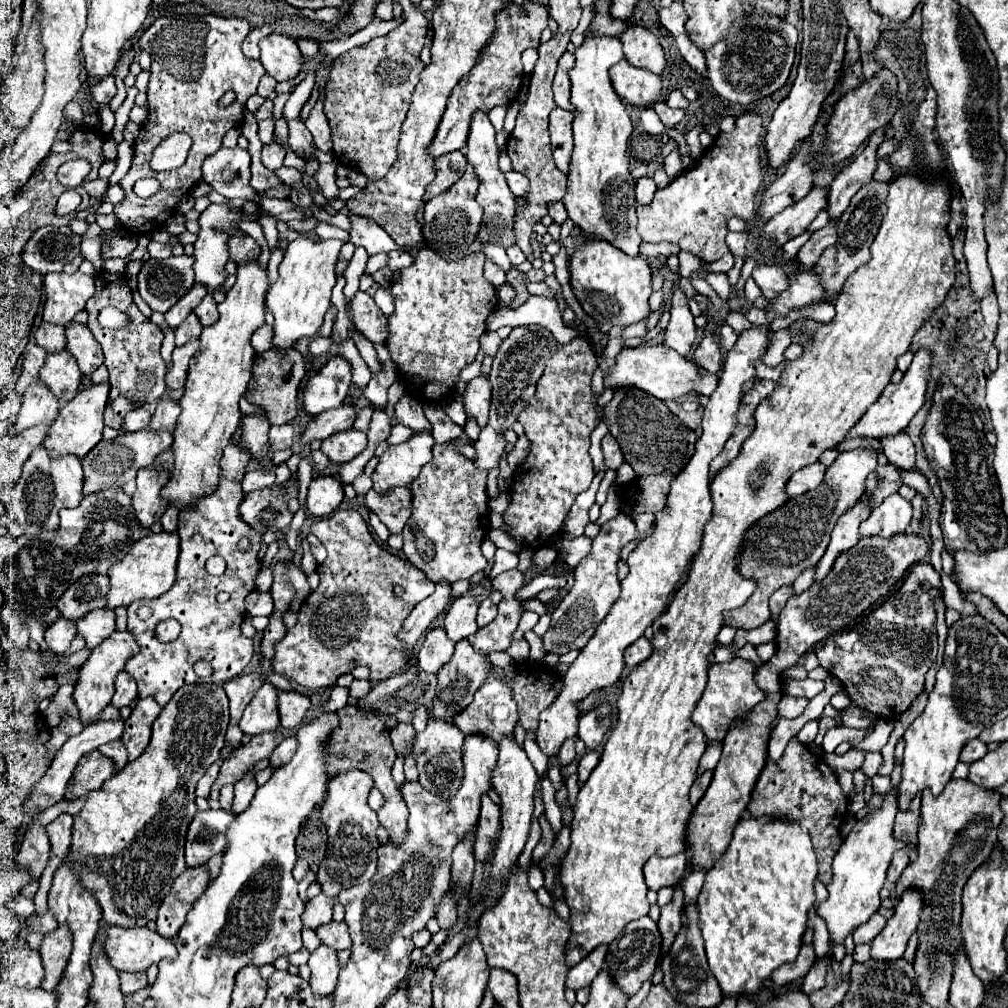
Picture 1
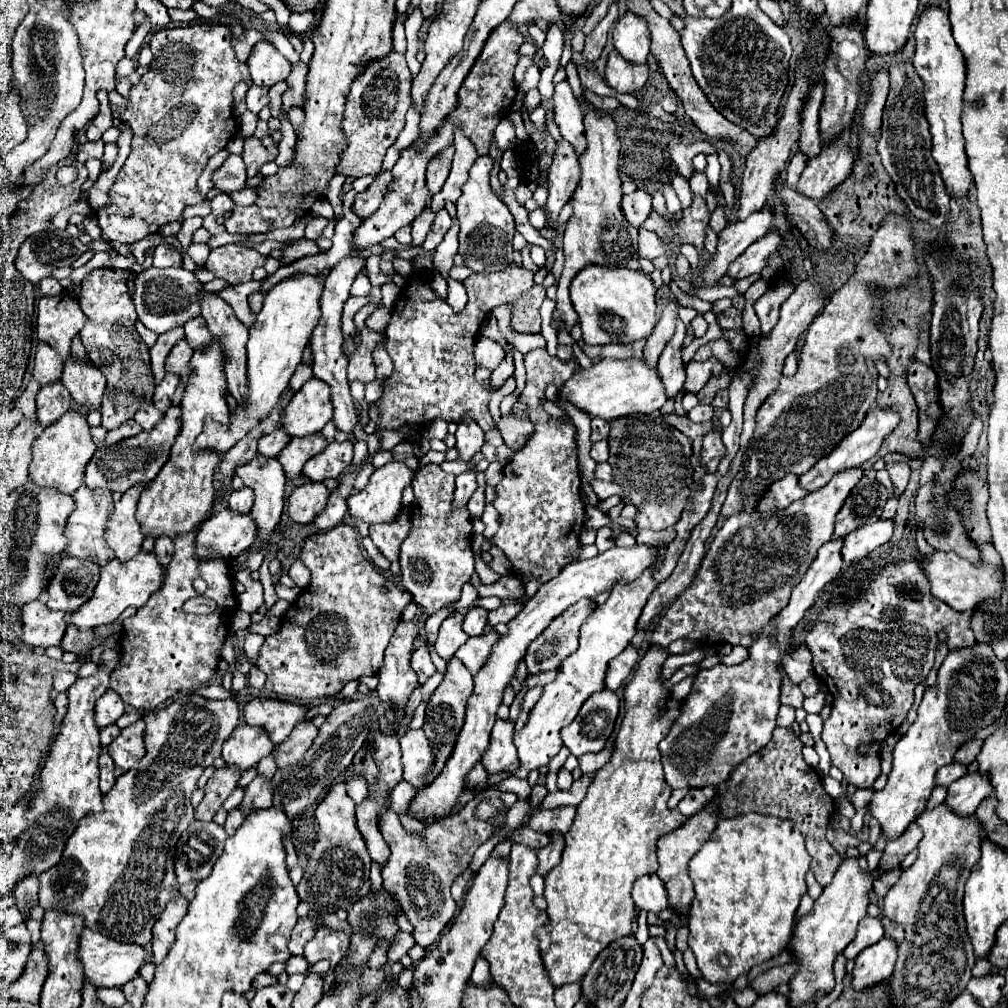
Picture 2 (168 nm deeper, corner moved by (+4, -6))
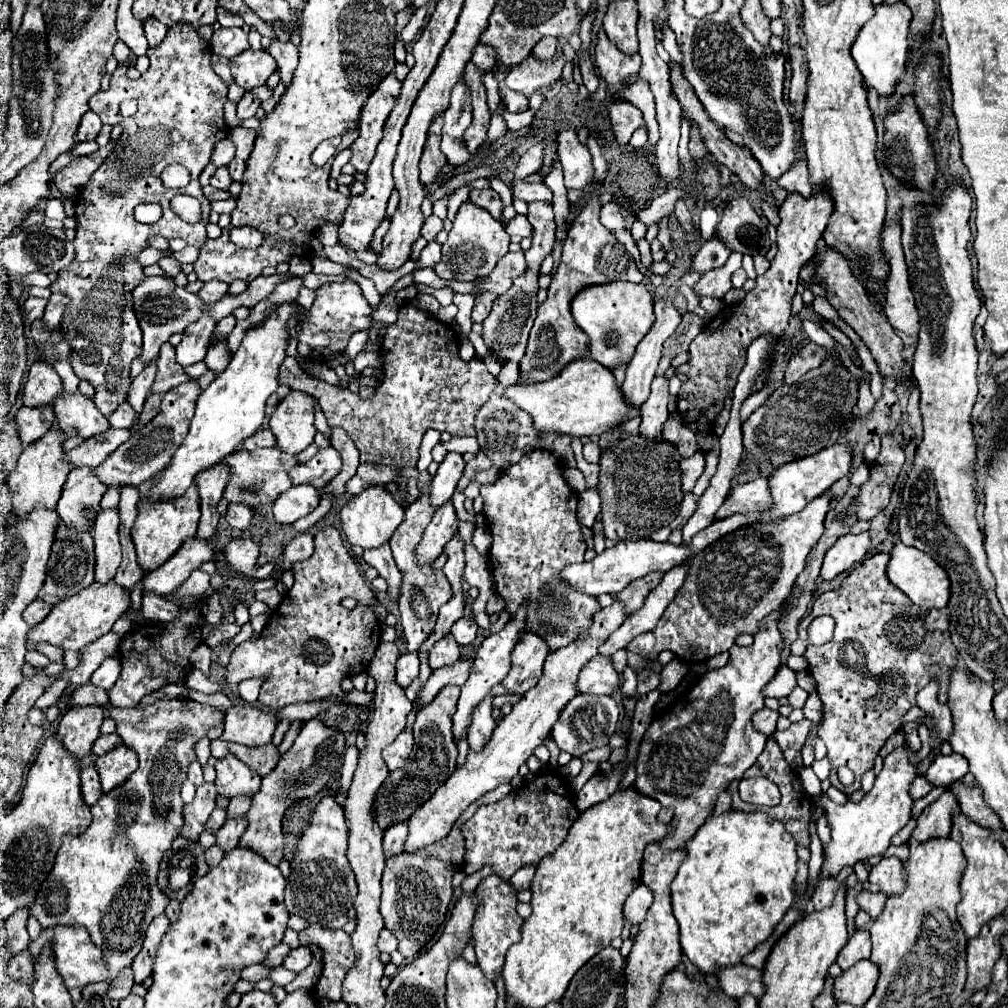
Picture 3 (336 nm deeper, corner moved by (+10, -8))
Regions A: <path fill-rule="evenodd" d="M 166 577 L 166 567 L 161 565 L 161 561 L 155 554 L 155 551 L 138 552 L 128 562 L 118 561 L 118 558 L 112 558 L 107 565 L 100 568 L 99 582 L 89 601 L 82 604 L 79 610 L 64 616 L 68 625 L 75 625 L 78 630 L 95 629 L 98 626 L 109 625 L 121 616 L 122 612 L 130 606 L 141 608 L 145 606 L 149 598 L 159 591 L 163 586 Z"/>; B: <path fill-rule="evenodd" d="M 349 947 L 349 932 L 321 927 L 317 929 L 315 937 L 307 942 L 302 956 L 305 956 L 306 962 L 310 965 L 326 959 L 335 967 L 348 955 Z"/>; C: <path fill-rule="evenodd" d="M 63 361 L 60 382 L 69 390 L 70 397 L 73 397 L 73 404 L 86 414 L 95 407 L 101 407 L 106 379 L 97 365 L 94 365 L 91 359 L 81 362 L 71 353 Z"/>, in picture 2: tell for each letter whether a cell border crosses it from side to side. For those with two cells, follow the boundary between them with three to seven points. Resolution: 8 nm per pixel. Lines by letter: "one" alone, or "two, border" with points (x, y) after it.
A: one
B: one
C: one

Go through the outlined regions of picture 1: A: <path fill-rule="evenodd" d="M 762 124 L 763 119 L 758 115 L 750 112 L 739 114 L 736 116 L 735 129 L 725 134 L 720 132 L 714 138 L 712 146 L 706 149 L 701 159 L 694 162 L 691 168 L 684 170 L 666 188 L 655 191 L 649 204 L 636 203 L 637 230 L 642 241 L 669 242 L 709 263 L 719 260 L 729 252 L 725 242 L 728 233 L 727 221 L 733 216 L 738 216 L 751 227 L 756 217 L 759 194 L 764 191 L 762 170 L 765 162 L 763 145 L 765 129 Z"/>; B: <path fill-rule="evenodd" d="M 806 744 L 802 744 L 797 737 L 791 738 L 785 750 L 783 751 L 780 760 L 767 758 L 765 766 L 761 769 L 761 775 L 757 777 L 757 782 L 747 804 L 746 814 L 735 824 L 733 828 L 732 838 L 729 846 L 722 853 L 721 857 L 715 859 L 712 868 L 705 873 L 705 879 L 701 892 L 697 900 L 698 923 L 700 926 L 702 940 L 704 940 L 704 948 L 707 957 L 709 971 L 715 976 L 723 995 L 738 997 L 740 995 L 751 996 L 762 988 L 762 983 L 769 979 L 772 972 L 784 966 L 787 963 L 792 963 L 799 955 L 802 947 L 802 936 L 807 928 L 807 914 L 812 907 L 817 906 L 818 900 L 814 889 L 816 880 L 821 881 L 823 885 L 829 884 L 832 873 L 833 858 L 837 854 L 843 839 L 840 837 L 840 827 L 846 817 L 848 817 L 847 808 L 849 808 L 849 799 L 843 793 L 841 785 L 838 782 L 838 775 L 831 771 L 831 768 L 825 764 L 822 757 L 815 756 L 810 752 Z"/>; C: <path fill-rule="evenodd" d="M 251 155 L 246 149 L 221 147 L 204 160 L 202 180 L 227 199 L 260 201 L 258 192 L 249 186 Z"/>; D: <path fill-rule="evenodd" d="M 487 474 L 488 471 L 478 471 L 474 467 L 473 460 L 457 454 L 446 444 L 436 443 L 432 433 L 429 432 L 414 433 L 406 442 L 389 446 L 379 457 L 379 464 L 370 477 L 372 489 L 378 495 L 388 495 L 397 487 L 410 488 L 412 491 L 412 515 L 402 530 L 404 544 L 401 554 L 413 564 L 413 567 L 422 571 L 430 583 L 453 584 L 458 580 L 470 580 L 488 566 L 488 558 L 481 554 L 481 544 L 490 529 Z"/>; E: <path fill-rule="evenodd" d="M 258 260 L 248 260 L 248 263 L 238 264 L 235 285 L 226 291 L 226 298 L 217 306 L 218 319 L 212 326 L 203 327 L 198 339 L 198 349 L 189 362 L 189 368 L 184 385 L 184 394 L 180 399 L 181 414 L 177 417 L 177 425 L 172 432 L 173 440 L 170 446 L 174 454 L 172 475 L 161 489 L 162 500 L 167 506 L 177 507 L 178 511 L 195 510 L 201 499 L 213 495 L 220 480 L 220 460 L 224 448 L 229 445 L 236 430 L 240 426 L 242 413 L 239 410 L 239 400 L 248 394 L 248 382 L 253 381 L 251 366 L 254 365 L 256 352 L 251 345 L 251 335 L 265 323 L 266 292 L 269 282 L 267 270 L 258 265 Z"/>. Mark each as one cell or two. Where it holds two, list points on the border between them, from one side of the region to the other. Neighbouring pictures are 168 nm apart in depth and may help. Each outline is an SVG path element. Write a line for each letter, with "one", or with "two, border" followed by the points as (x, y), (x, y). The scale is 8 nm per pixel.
A: one
B: two, border (746, 815), (766, 815), (801, 824), (807, 831), (815, 852), (817, 879)
C: one
D: two, border (436, 443), (432, 447), (431, 458), (410, 483), (410, 487)
E: one

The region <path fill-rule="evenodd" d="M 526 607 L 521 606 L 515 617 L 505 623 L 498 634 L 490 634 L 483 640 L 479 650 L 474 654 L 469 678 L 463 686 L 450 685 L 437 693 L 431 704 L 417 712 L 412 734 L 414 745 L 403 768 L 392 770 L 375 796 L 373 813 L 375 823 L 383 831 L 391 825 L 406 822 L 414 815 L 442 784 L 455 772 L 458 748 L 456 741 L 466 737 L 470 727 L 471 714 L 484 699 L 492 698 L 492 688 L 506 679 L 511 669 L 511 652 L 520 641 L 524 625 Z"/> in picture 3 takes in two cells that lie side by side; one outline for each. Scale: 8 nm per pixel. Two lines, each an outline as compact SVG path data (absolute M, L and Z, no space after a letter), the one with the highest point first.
M524 606L518 608L515 617L505 623L498 634L490 634L489 637L486 637L479 650L474 654L469 678L467 678L463 686L460 686L460 698L452 719L452 729L455 741L462 739L462 737L466 737L468 727L470 727L472 711L474 711L475 707L478 707L478 704L482 703L484 699L492 698L492 688L497 684L501 684L503 679L506 679L507 673L510 672L511 652L523 635L526 615L524 614L525 611L526 607Z
M450 685L437 693L431 704L417 712L412 734L414 745L403 768L392 770L375 796L373 813L375 823L383 831L391 825L406 822L414 815L442 784L455 772L458 748L453 735L452 719L460 698L460 686Z

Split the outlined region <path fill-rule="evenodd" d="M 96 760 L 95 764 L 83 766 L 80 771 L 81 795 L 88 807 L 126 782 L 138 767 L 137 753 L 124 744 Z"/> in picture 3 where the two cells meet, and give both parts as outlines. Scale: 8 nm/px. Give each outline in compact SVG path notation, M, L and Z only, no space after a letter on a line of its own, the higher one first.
M124 744L104 754L103 757L97 757L96 760L94 765L100 776L103 795L126 782L134 775L135 769L138 767L137 753Z
M94 764L81 767L80 787L83 801L88 807L97 803L97 800L103 795L100 784L100 776Z

